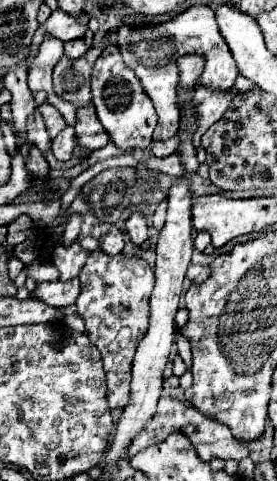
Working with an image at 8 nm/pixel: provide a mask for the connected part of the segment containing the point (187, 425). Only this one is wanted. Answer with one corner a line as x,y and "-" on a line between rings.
160,397
158,409
156,409
154,417
152,417
152,419
142,427
142,431
136,435
136,439
134,439
130,447
128,447
128,453
134,455
134,453
138,453
146,447
162,443
170,433
176,433
176,431
184,433
184,435
194,443
194,447
196,447
196,451
198,451
198,457
200,457
202,461
206,461
206,463
208,463
210,459
214,459
214,457
224,459
224,461
226,461
226,459
242,461
242,459
248,457
248,453
250,453
240,441
236,441
236,439
232,437
232,433
228,433
228,427
226,427
226,425
220,425
212,415
200,413
200,411
196,411
196,409
188,407
186,403
182,403
182,401
178,401
178,399
172,399
172,397

